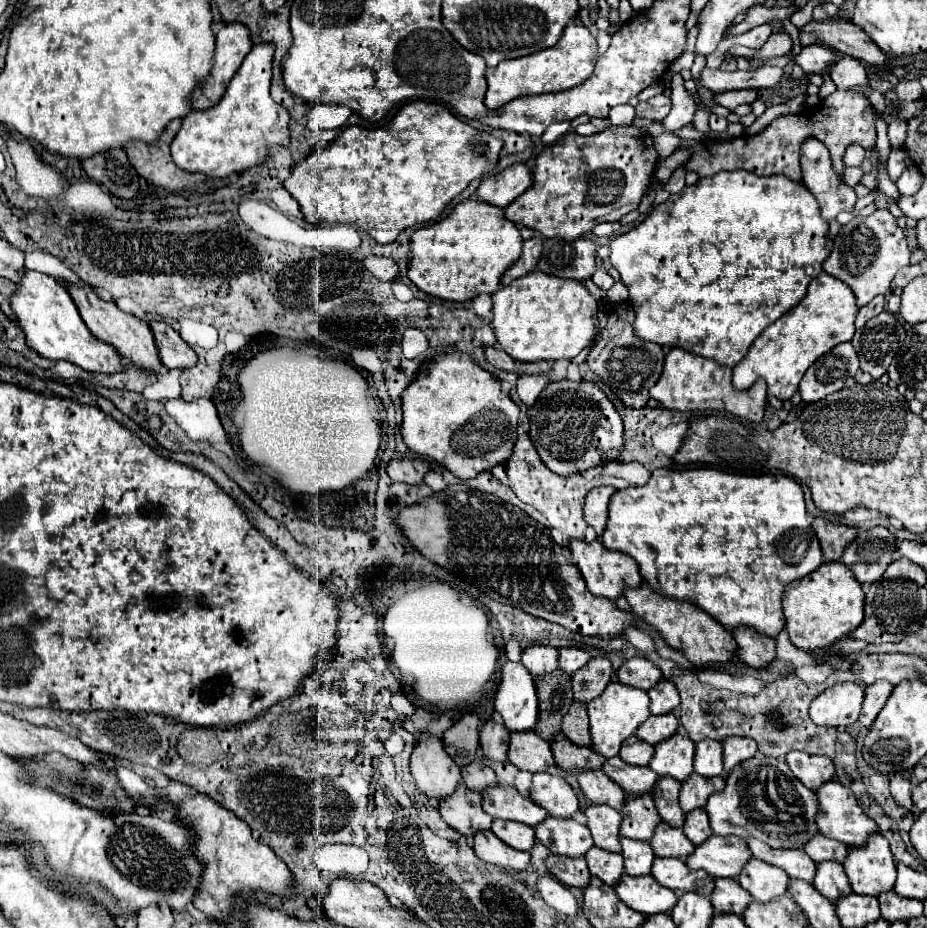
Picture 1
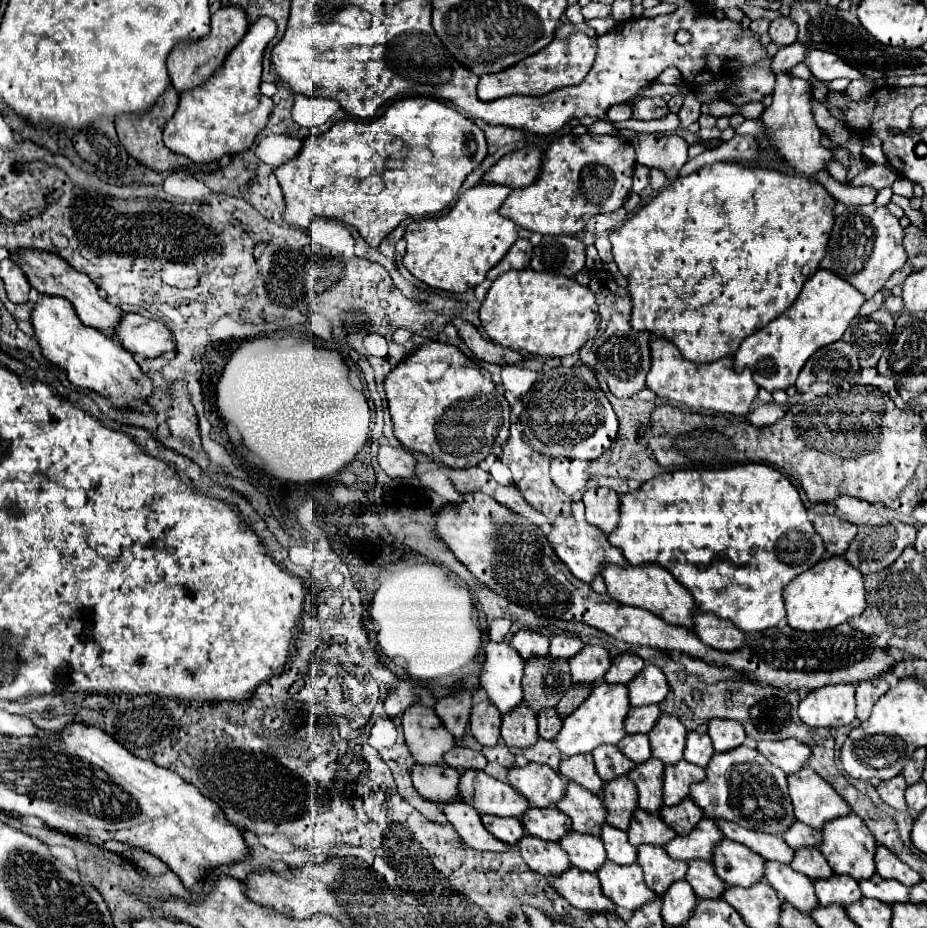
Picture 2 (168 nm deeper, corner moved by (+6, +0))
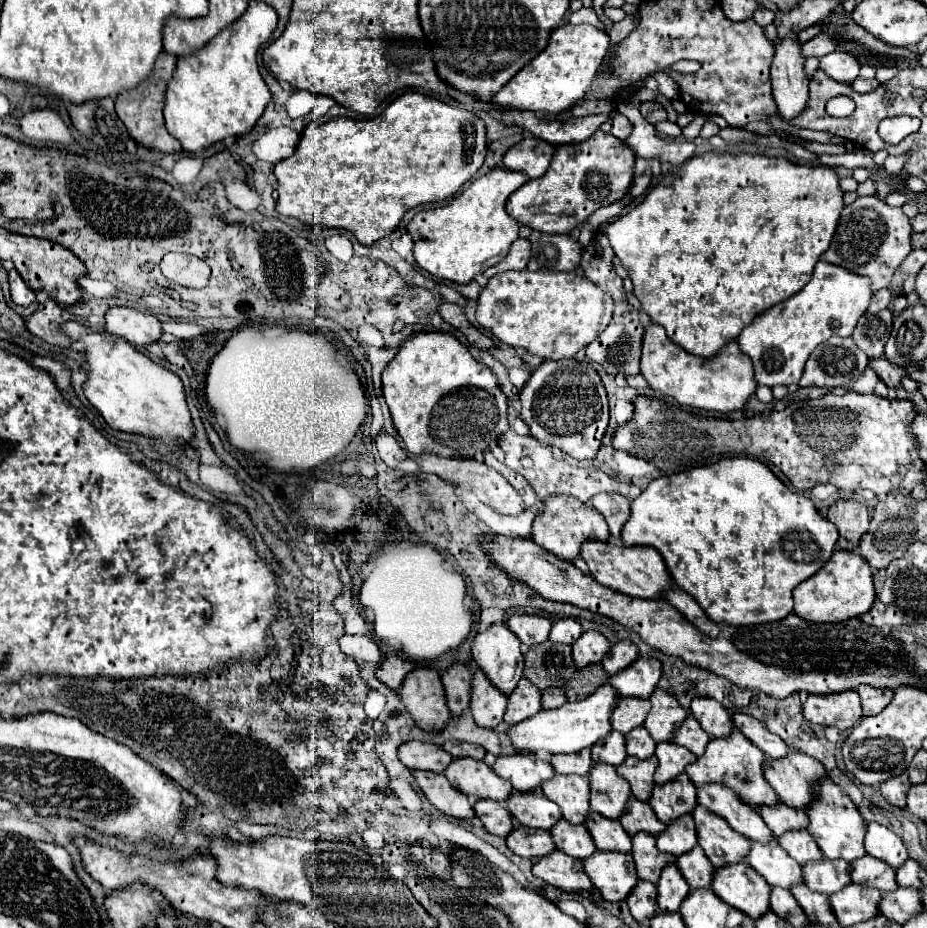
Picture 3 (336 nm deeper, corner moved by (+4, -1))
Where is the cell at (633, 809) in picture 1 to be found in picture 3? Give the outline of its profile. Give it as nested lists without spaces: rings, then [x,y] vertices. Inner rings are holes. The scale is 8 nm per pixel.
[[[595,764],[589,774],[591,780],[591,810],[605,818],[619,820],[625,804],[631,798],[631,788],[625,778],[617,774],[613,766]]]

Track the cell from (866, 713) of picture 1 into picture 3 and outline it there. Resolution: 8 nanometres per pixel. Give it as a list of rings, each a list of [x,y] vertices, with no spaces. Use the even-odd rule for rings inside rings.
[[[859,686],[857,692],[861,694],[861,704],[863,704],[863,716],[875,716],[879,714],[893,698],[891,688],[875,688],[875,686]]]

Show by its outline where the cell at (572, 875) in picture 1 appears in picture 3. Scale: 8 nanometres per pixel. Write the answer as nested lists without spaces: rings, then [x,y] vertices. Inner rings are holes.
[[[519,826],[513,830],[511,838],[507,838],[507,846],[523,858],[539,860],[543,856],[549,856],[555,852],[553,836],[545,830],[531,830],[525,826]]]

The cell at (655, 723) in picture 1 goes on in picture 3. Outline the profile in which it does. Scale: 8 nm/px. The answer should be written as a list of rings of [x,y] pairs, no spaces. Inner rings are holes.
[[[619,698],[615,706],[615,714],[611,714],[611,726],[619,734],[627,734],[629,730],[643,726],[647,714],[651,710],[649,700],[639,698]]]

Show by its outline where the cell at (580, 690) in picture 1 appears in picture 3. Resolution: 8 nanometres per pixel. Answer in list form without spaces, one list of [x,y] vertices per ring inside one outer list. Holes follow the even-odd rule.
[[[583,632],[581,638],[573,644],[573,660],[575,668],[581,670],[589,664],[601,664],[605,654],[611,650],[611,644],[607,638],[599,632]]]

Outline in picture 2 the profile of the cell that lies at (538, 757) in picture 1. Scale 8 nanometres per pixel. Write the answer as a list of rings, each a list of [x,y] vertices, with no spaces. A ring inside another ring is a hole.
[[[517,705],[517,709],[511,709],[509,713],[503,715],[503,725],[501,725],[501,739],[509,747],[531,747],[537,741],[537,721],[533,711],[525,705]]]

